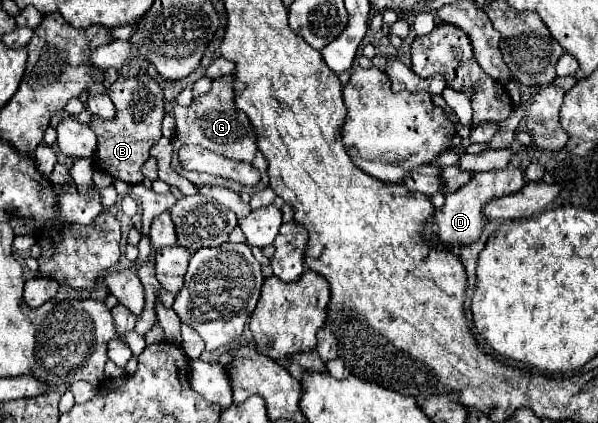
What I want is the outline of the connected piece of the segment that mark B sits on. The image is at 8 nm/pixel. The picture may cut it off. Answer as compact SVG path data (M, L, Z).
M140 72L136 78L118 76L118 80L108 88L108 96L118 110L116 118L100 120L94 116L90 122L90 128L98 136L96 166L128 184L140 184L144 180L142 166L150 158L150 148L162 138L162 118L166 114L162 88L146 72Z

